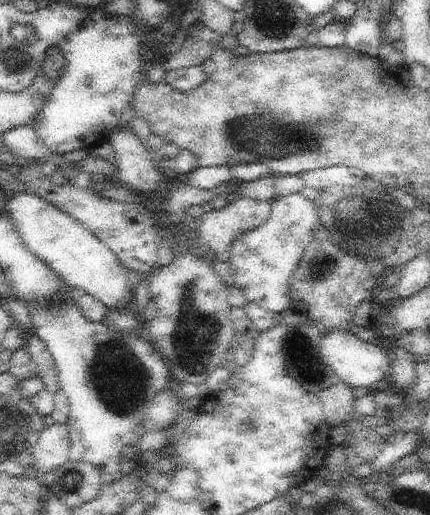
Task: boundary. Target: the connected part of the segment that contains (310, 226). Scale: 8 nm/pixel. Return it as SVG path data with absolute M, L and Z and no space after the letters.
M300 192L284 196L276 195L271 202L269 219L263 225L259 225L257 229L251 229L249 233L245 233L243 237L237 237L231 245L229 259L227 259L233 272L233 277L229 280L231 286L238 288L249 303L257 303L263 309L282 314L282 312L291 308L292 301L289 289L291 289L293 273L297 270L297 265L301 263L309 243L313 242L319 223L322 222L316 201L309 200Z

